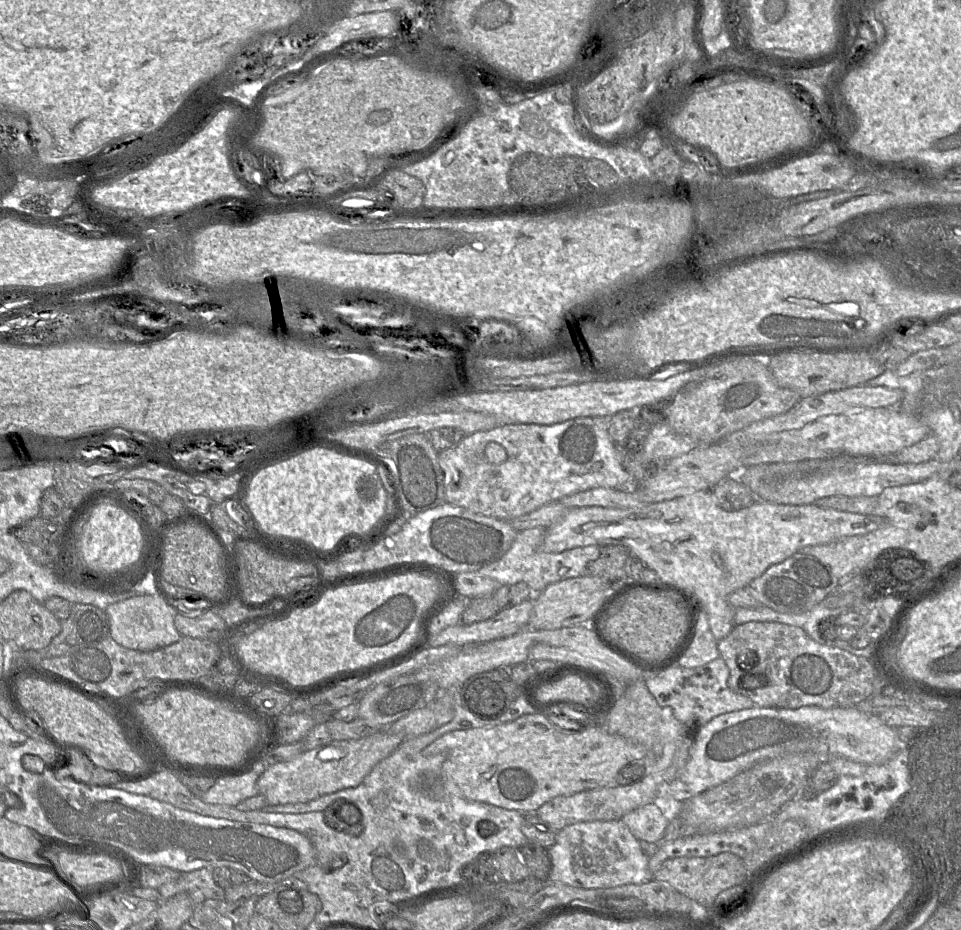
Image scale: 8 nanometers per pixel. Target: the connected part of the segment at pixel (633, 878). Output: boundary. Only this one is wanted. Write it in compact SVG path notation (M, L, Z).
M621 819L611 821L579 822L556 833L555 843L547 849L551 869L549 879L579 888L611 888L624 884L644 884L653 879L649 857L641 850L636 839Z

